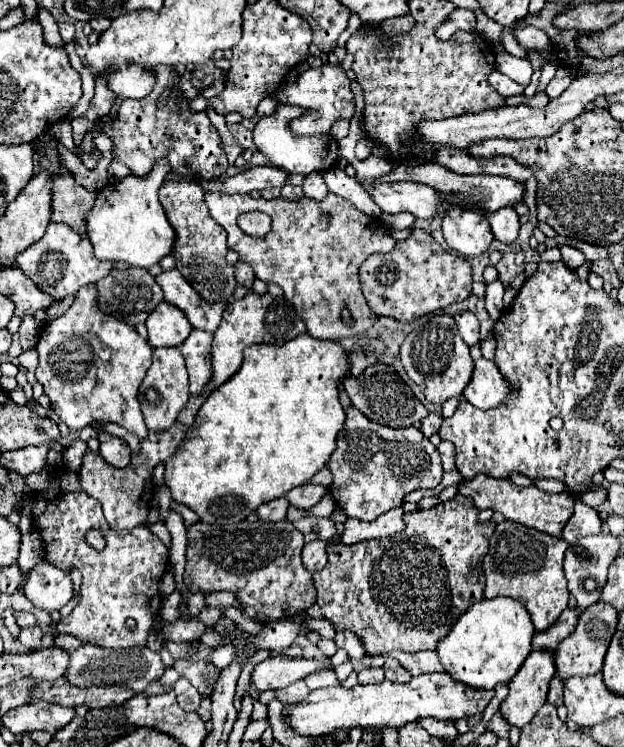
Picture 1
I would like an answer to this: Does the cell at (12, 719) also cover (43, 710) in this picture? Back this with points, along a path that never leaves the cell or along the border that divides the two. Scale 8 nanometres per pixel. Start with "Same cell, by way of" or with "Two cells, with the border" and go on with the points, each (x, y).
Same cell, by way of (37, 723)

